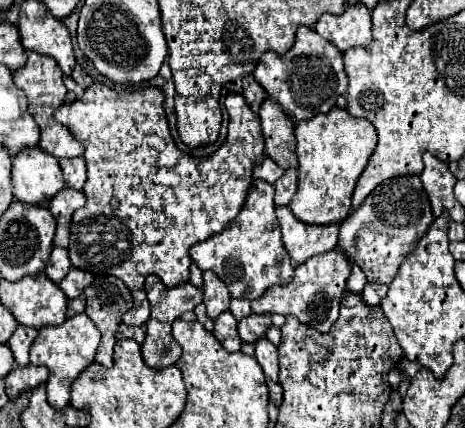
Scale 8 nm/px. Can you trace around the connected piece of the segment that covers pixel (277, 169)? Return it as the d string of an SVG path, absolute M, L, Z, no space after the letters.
M264 157L260 167L258 165L254 167L254 179L264 179L268 183L276 183L280 175L284 175L284 169L280 165L276 165L270 157Z

